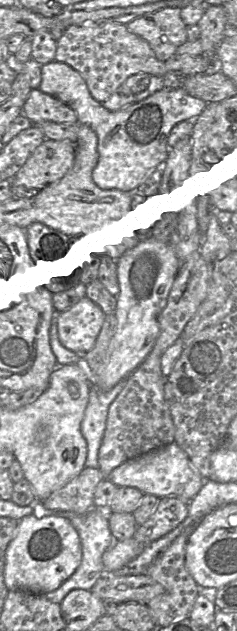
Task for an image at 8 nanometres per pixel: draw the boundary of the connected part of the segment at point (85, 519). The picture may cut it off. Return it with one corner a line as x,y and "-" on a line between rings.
94,508
85,514
48,510
47,515
57,515
67,518
78,532
82,546
82,561
76,571
56,590
44,594
48,600
54,603
61,603
66,595
73,589
92,589
95,582
104,571
104,564
102,561
104,552
118,540
113,537
110,531
108,514
103,509

